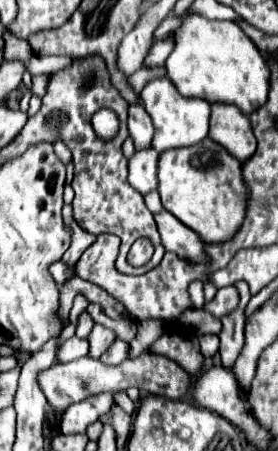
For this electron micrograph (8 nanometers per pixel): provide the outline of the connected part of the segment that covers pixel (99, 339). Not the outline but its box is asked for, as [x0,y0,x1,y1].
[88,325,114,359]

